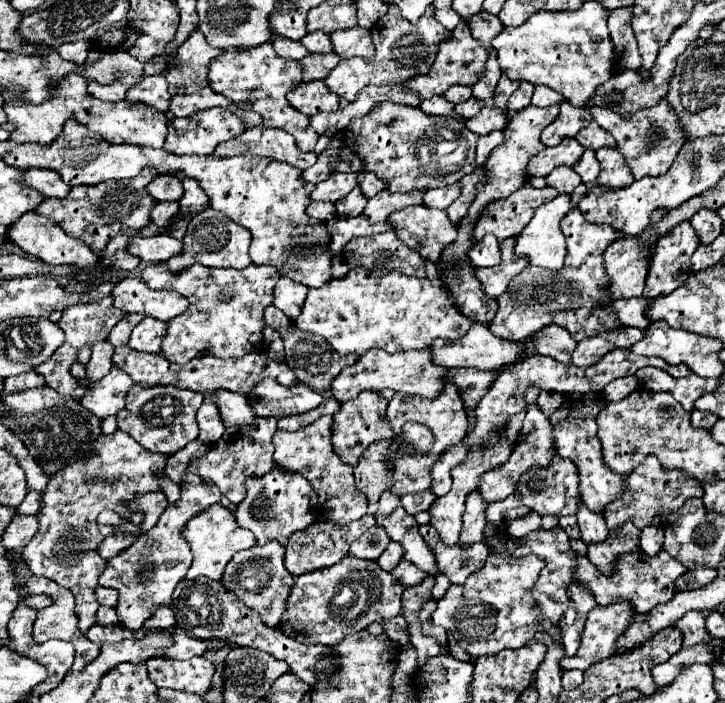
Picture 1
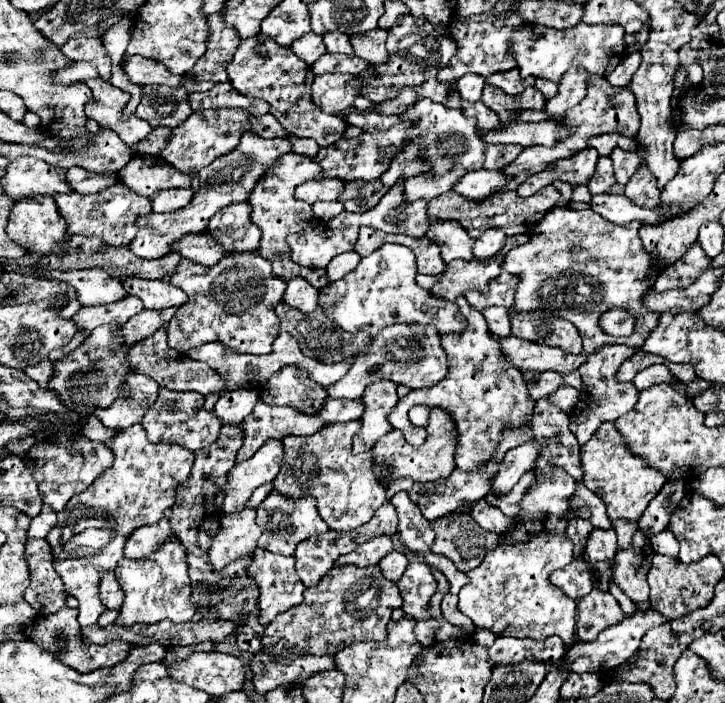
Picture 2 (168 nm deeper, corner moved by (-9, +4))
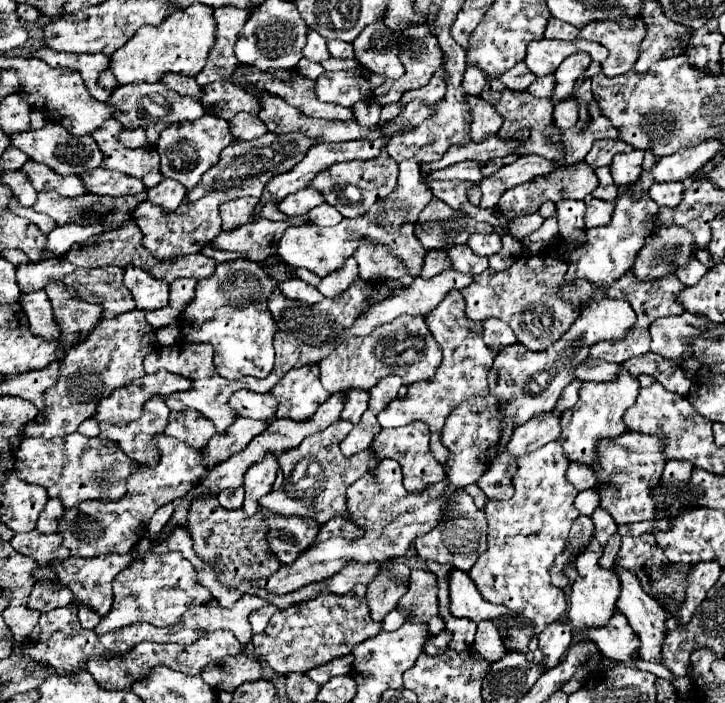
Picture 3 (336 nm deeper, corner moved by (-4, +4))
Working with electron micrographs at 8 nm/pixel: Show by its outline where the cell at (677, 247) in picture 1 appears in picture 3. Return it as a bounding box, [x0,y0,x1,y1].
[677,260,707,286]

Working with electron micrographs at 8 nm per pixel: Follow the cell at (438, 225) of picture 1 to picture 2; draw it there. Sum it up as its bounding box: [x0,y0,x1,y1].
[426,220,476,264]

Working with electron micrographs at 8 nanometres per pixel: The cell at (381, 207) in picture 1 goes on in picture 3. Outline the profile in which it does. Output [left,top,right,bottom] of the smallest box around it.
[431,162,481,182]

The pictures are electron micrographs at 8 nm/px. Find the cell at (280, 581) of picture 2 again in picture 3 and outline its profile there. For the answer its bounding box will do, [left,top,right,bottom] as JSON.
[249,606,279,634]

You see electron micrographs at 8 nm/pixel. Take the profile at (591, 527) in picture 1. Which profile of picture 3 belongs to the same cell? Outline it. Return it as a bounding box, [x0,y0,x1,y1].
[567,540,621,630]

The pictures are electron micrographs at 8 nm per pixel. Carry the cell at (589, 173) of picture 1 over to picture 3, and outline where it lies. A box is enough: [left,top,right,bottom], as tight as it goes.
[593,166,619,202]

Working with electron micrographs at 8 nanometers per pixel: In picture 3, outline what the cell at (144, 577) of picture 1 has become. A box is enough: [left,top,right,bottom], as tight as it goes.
[93,552,213,634]

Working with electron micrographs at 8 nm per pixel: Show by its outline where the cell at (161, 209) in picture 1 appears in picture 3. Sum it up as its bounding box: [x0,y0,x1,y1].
[147,178,187,212]

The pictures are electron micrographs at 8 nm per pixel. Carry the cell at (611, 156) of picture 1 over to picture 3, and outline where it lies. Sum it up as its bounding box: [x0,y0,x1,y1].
[611,150,643,186]

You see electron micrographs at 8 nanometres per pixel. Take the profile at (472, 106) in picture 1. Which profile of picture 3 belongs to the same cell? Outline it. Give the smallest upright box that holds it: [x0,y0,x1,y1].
[469,96,503,140]

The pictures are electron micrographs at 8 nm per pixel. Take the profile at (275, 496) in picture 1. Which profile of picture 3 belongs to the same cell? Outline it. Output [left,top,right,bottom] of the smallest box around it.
[267,512,319,564]

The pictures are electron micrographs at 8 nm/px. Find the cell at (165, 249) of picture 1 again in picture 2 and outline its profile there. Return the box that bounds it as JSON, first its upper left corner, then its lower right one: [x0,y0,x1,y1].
[172,234,226,266]

